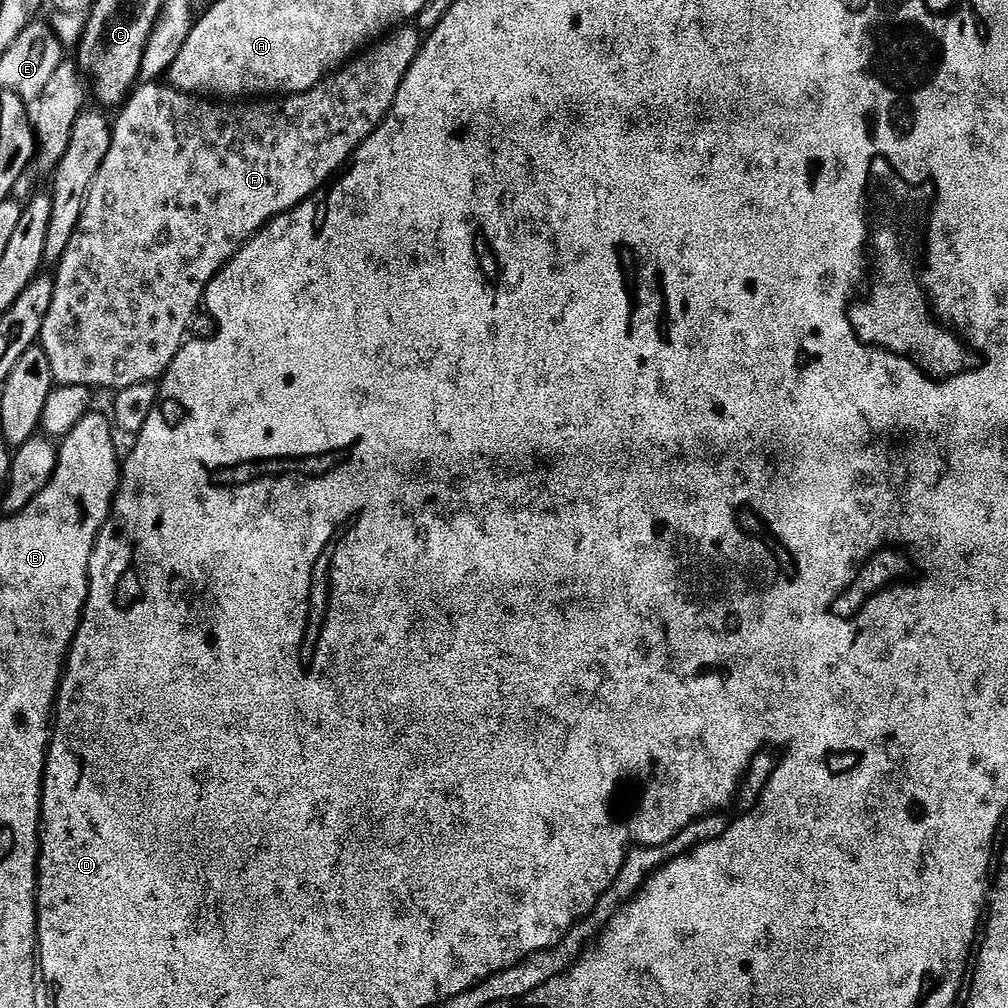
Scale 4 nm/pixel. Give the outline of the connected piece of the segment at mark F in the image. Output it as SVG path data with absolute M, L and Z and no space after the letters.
M401 26L387 33L386 38L369 47L363 54L357 55L343 68L327 76L318 86L305 92L285 95L283 98L260 98L255 102L213 102L211 99L178 90L167 82L141 83L119 109L120 117L115 117L110 154L106 154L106 162L102 162L102 170L98 170L98 178L94 178L94 186L82 210L78 230L74 230L74 238L70 238L66 254L58 261L57 268L60 269L54 272L54 302L50 302L50 310L46 314L46 322L42 326L42 334L38 341L39 347L46 350L46 358L50 358L53 381L57 385L86 386L93 390L119 390L126 386L134 386L138 382L159 381L189 339L188 327L191 326L196 311L199 308L201 311L204 292L212 279L275 216L289 212L304 200L313 199L351 161L356 151L370 138L370 134L379 130L380 123L388 116L388 111L398 98L398 90L414 58L420 52L421 43L422 32L419 27Z

